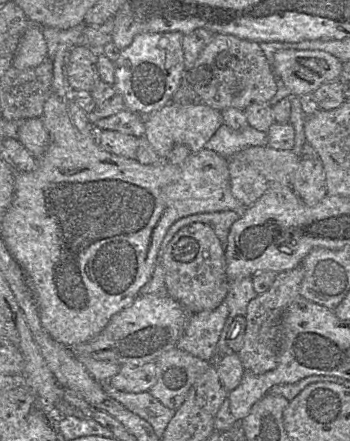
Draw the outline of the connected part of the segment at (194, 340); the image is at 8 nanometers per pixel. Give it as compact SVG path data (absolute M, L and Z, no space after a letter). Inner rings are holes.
M223 301L214 310L189 314L176 347L210 362L228 313L228 305Z

